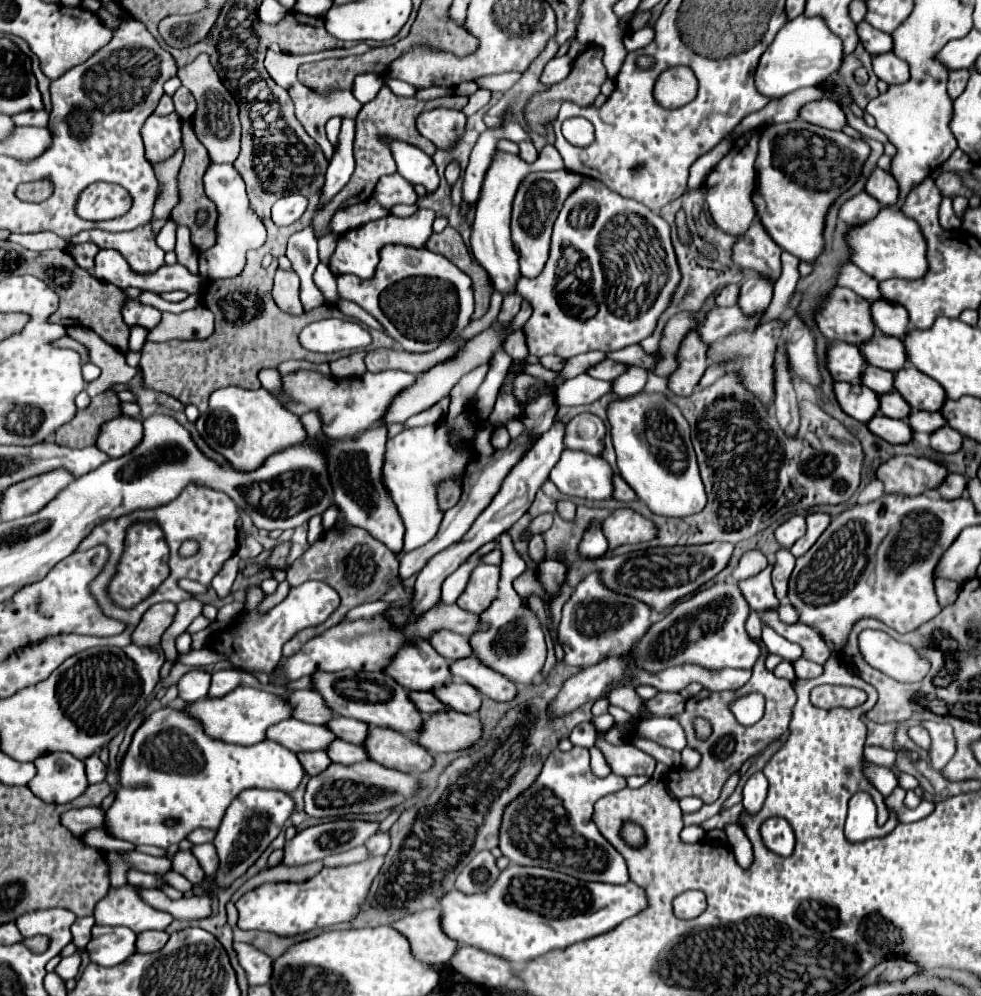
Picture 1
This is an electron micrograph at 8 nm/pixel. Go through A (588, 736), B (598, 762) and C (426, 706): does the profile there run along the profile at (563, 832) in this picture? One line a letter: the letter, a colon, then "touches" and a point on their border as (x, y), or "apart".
A: touches (581, 746)
B: touches (592, 770)
C: apart

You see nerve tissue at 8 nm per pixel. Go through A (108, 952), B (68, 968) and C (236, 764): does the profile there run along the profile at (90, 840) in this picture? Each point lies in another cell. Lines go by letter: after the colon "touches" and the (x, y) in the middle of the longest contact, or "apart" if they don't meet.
A: apart
B: apart
C: touches (118, 838)

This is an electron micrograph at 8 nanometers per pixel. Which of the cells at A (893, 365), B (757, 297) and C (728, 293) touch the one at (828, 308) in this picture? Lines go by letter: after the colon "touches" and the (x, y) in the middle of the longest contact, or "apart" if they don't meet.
A: touches (867, 339)
B: apart
C: apart

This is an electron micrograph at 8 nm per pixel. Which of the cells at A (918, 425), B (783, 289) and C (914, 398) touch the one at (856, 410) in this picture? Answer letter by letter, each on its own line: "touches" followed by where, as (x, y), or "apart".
A: apart
B: apart
C: apart

